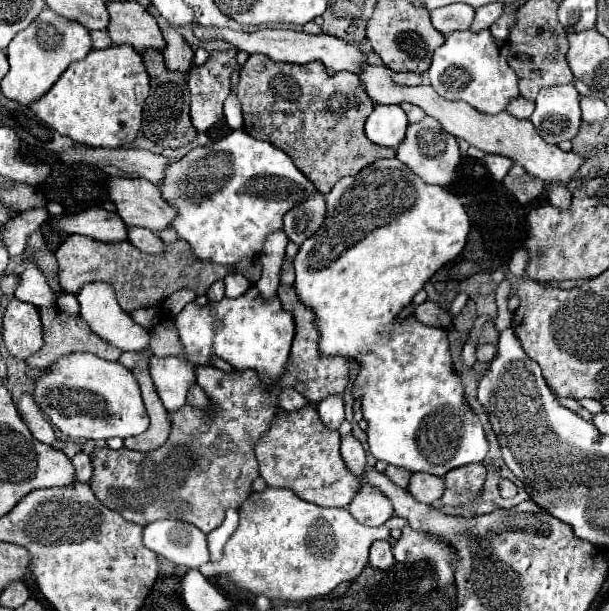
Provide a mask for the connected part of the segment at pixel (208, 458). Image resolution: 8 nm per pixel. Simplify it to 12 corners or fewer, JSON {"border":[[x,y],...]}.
{"border":[[195,367],[209,409],[155,451],[97,447],[95,497],[141,527],[211,533],[259,477],[279,391]]}

